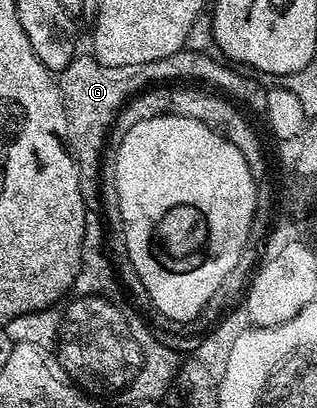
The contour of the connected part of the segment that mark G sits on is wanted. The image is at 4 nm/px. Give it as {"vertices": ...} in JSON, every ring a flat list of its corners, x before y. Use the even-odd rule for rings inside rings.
{"vertices":[[190,51,168,54,168,58,156,58,156,62,144,62,140,66,119,68,104,66,95,60,93,55,78,54,65,69,57,73,58,89,70,117,70,138,74,140,74,152,78,152,78,163,81,165,81,190,87,210,97,209,100,204,100,165,104,160,102,147,107,147,110,129,114,126,114,117,121,112,122,105,139,92,155,86,166,86,171,82,197,82,207,89,217,90,233,98,239,105,247,104,258,114,265,113,265,87,261,88,256,81,241,76,237,67,223,62,217,55,214,57,206,52]]}

